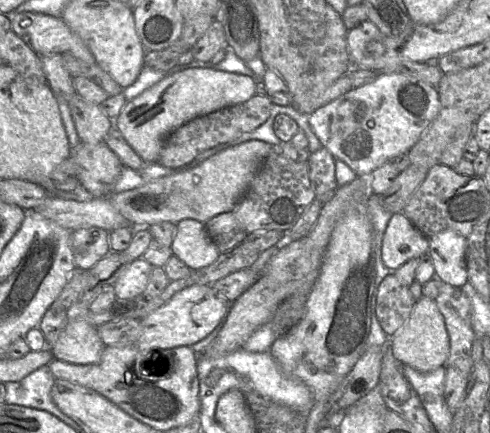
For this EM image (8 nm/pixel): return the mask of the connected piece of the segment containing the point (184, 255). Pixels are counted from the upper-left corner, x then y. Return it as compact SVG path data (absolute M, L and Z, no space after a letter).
M184 219L177 223L171 245L173 255L192 270L212 264L220 255L217 245L207 232L205 223Z

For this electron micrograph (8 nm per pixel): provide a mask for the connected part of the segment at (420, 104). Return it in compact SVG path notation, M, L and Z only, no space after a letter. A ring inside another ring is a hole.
M381 73L373 82L353 88L315 110L309 115L308 123L321 145L335 159L345 162L358 176L369 177L373 170L384 163L392 161L400 154L408 153L437 116L441 107L439 93L434 86L401 73Z

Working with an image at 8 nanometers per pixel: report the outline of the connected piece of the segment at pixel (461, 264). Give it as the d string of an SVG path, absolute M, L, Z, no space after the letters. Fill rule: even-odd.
M450 229L429 238L428 254L433 260L434 277L459 288L468 282L466 243L466 237Z

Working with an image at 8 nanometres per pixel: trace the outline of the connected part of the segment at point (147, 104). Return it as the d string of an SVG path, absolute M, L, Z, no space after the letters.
M193 68L168 76L131 101L113 120L145 163L158 163L165 139L185 123L220 109L244 103L256 94L256 81L246 75L211 68Z

